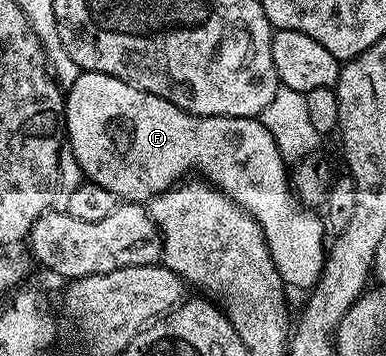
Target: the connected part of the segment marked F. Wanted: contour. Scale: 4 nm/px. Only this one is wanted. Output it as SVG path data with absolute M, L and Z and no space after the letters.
M84 71L79 75L79 79L75 79L73 85L68 86L65 93L65 116L63 118L63 133L67 138L67 147L75 155L75 159L79 163L82 174L88 180L99 183L99 187L107 187L107 191L111 191L118 199L125 203L148 203L154 197L165 193L173 188L186 176L188 169L198 169L202 178L208 179L218 189L222 189L227 196L234 201L239 207L243 207L243 211L247 211L259 223L259 227L265 236L265 242L269 248L271 259L275 263L275 267L283 271L283 281L286 286L294 285L297 289L312 290L321 272L325 266L325 255L327 252L327 229L323 224L322 218L317 217L312 208L306 207L295 196L295 190L291 184L291 173L285 162L279 155L279 147L275 147L275 139L271 139L271 131L267 131L267 127L263 127L263 123L256 117L195 117L193 114L183 111L179 107L175 107L175 103L171 103L167 99L163 99L159 95L151 95L147 91L143 91L139 87L131 87L131 83L123 83L123 79L115 79L111 75L103 75L102 73L86 73Z

